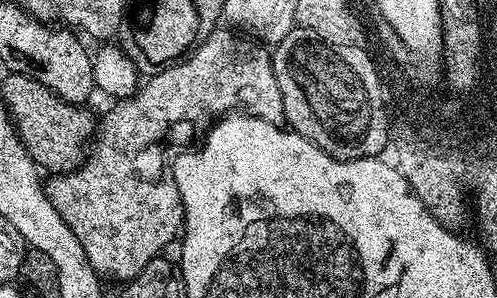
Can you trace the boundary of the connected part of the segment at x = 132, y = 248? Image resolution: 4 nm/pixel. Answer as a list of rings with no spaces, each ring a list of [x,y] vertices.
[[[223,28],[217,29],[216,32],[208,31],[182,60],[148,75],[132,96],[112,103],[115,105],[98,121],[93,147],[87,159],[83,161],[82,168],[52,175],[51,181],[49,179],[46,181],[48,198],[53,202],[57,214],[65,218],[73,234],[77,234],[77,242],[81,242],[93,270],[98,272],[100,277],[112,276],[113,279],[119,280],[118,282],[129,281],[137,274],[141,274],[141,270],[153,257],[164,251],[160,244],[155,244],[155,234],[137,232],[137,226],[133,226],[129,216],[125,214],[127,212],[125,206],[121,206],[121,174],[123,176],[127,174],[127,156],[131,156],[137,148],[143,148],[149,142],[157,140],[167,128],[178,124],[206,125],[228,114],[256,116],[265,122],[278,125],[285,121],[285,106],[281,102],[277,74],[273,74],[271,52],[262,43],[238,31]]]

